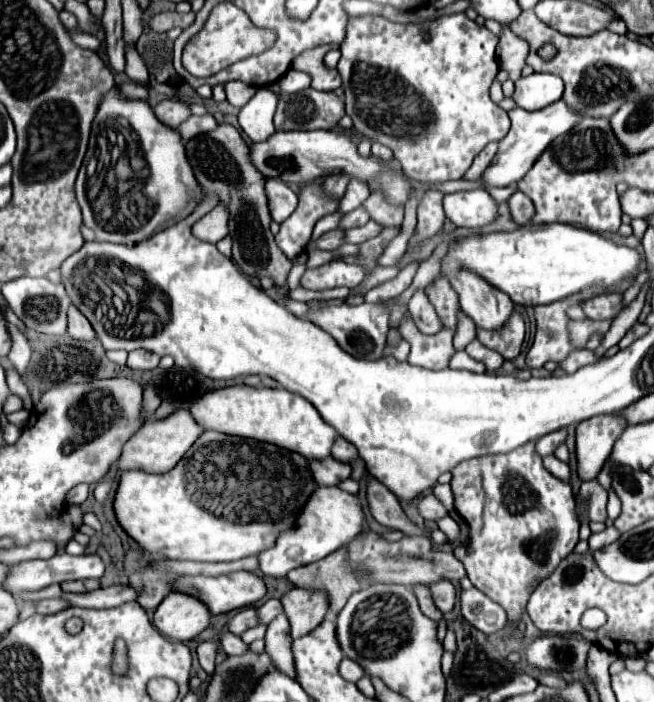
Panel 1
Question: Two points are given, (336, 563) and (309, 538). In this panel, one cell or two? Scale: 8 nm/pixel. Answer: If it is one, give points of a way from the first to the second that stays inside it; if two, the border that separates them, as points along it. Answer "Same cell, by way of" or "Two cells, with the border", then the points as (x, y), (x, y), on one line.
Two cells, with the border (286, 577), (291, 570), (299, 568), (299, 566), (318, 562), (325, 558), (325, 556), (330, 556), (335, 550), (347, 545)

